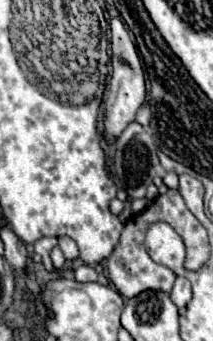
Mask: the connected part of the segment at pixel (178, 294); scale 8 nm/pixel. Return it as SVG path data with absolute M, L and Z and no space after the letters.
M177 278L175 280L173 290L171 290L171 300L177 308L187 306L187 302L191 300L191 284L189 284L187 278Z

